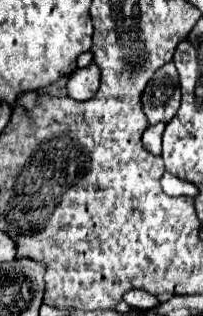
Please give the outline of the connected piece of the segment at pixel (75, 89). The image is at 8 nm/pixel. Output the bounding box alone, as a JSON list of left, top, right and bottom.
[67,63,99,101]

